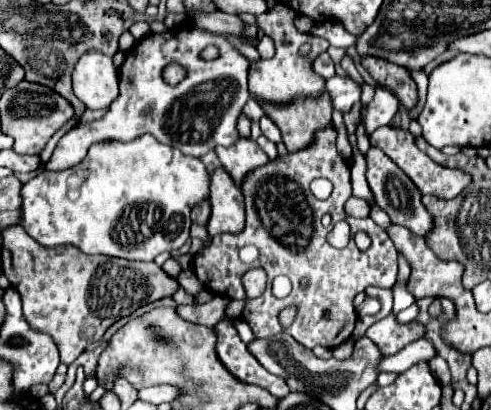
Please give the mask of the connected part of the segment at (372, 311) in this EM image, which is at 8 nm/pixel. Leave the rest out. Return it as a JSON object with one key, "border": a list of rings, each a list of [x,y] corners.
{"border":[[[366,297],[366,301],[356,307],[356,313],[358,317],[364,317],[364,315],[376,315],[380,311],[380,301],[378,299],[372,299],[372,297]]]}

